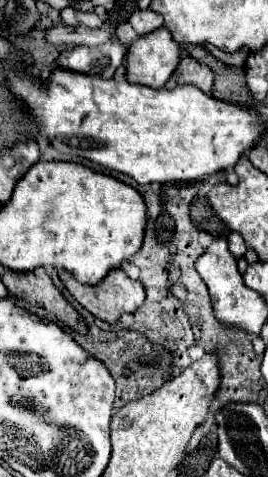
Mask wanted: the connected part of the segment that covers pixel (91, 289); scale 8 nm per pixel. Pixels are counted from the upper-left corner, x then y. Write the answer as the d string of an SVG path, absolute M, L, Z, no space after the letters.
M59 270L59 278L61 278L63 286L69 290L69 294L71 294L85 310L89 310L95 318L105 320L105 322L109 322L109 324L119 322L121 314L125 314L125 312L135 312L135 310L145 302L145 288L143 288L143 284L131 280L123 270L111 272L101 284L95 284L95 286L87 286L87 284L77 282L77 280L75 280L73 276L69 276L69 272L65 272L65 270Z

